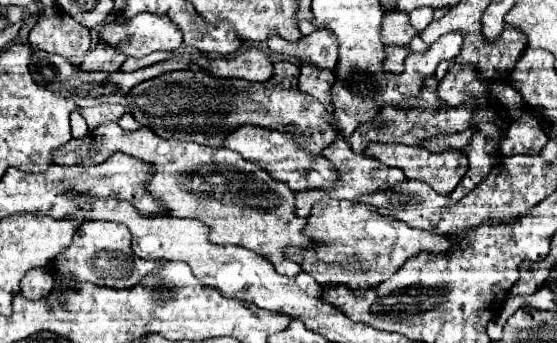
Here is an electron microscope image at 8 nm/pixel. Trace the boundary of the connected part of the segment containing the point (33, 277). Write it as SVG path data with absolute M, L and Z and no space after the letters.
M44 267L28 271L20 283L20 291L24 293L24 297L42 297L48 295L52 289L54 289L54 275L50 275L48 269Z

